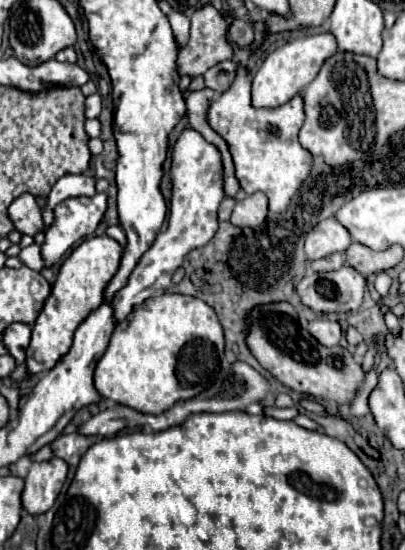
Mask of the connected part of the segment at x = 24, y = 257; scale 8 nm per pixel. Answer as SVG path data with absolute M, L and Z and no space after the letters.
M31 244L31 246L27 246L27 248L23 248L21 252L19 252L19 260L25 264L25 266L29 266L31 270L41 270L41 250L39 250L39 246L37 244Z

